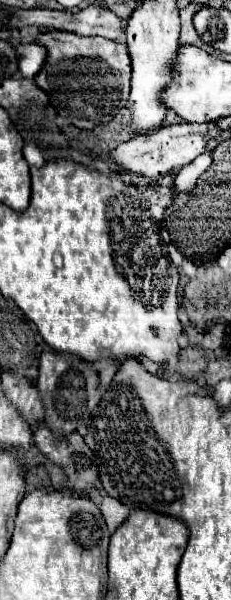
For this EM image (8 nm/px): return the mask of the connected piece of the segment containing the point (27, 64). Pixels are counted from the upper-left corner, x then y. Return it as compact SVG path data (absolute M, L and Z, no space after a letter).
M40 43L18 45L18 69L24 77L34 79L36 73L42 69L44 59L46 59L46 49Z

